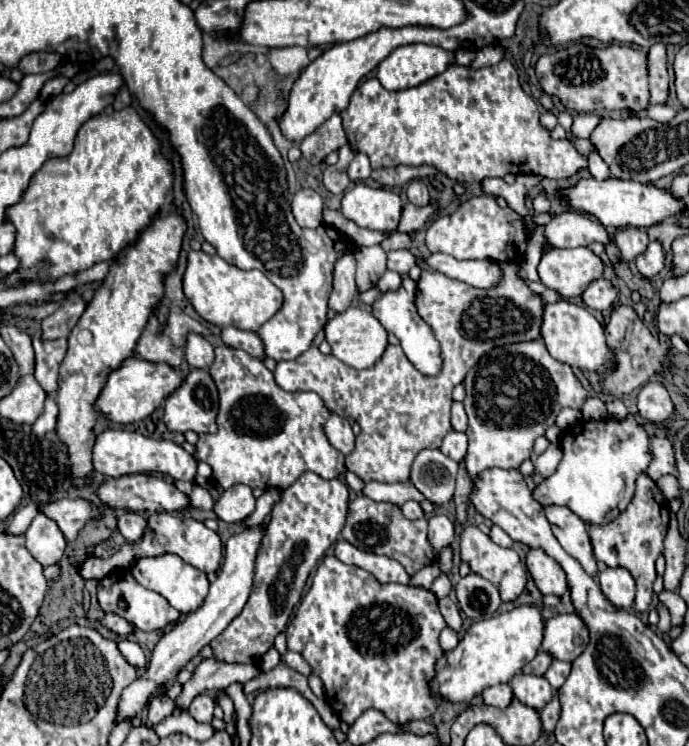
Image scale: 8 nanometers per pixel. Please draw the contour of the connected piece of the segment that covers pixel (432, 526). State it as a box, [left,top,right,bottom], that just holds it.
[428,514,454,554]

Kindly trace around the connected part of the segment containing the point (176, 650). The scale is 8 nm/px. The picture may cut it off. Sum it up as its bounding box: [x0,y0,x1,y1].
[116,524,266,724]

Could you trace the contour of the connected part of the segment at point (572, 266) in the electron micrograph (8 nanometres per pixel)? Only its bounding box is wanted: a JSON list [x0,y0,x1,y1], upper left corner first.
[538,248,604,300]

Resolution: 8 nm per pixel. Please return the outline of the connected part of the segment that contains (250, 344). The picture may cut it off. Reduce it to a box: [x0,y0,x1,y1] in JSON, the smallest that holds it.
[220,326,264,360]

